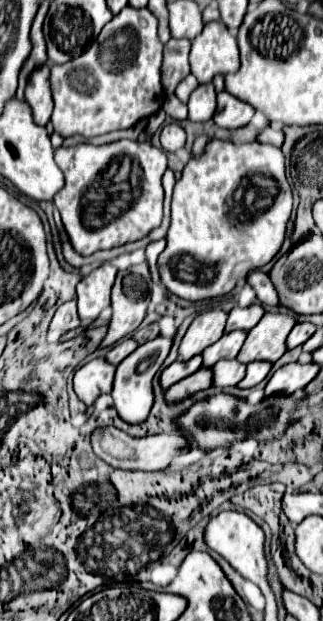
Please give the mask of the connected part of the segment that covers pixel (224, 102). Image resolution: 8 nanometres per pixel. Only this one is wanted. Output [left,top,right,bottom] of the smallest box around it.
[214,93,254,129]

